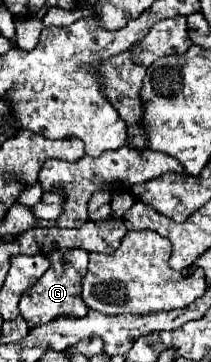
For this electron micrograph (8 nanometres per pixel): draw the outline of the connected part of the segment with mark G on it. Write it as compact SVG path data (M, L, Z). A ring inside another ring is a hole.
M55 250L53 254L49 254L51 268L39 278L35 286L31 286L23 294L19 302L21 316L25 318L29 328L39 326L43 322L51 322L51 318L59 318L59 314L75 318L83 318L83 314L87 314L89 306L81 298L81 280L83 274L87 272L87 258L89 254L85 250Z

